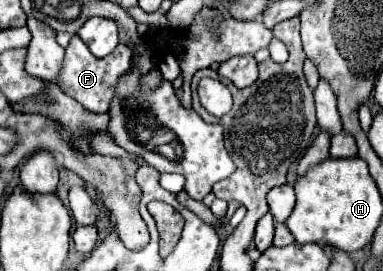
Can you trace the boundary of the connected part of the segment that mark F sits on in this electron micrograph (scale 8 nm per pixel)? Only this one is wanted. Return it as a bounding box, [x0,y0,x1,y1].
[61,35,133,113]

